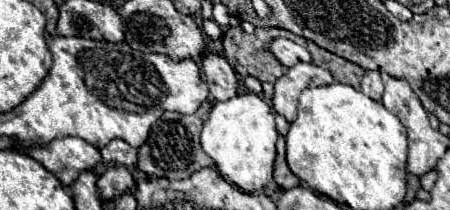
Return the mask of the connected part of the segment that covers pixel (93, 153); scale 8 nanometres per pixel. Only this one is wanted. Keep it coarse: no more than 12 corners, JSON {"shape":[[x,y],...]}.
{"shape":[[80,137],[16,149],[40,161],[70,185],[102,159]]}

